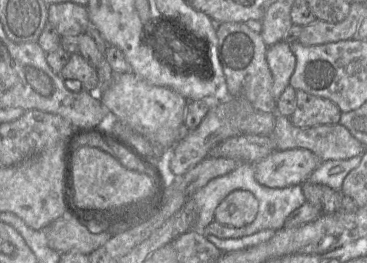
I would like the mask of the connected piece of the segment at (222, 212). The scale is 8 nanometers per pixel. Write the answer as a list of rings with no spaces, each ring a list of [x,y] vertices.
[[[234,190],[217,206],[214,220],[231,227],[243,227],[254,221],[258,213],[258,200],[248,190]]]

